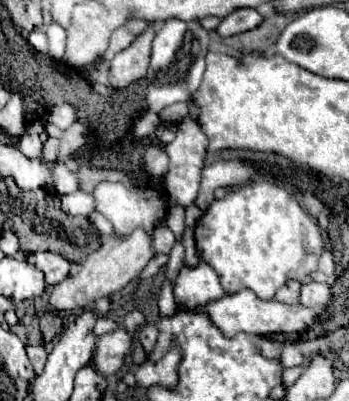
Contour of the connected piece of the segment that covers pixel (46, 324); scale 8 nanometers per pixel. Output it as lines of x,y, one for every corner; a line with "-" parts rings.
37,311
37,317
39,317
39,323
41,323
41,333
43,333
43,339
45,341
51,341
55,337
55,333
59,331
59,327
63,325
63,319
61,315
57,315
55,311

